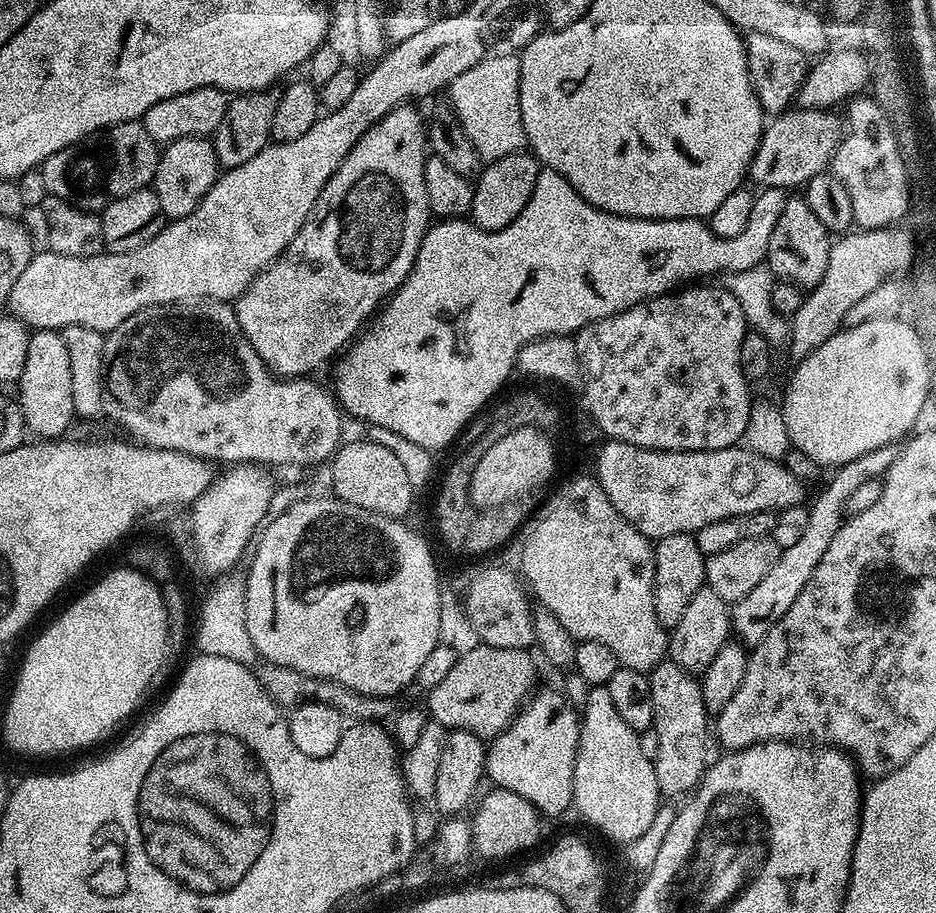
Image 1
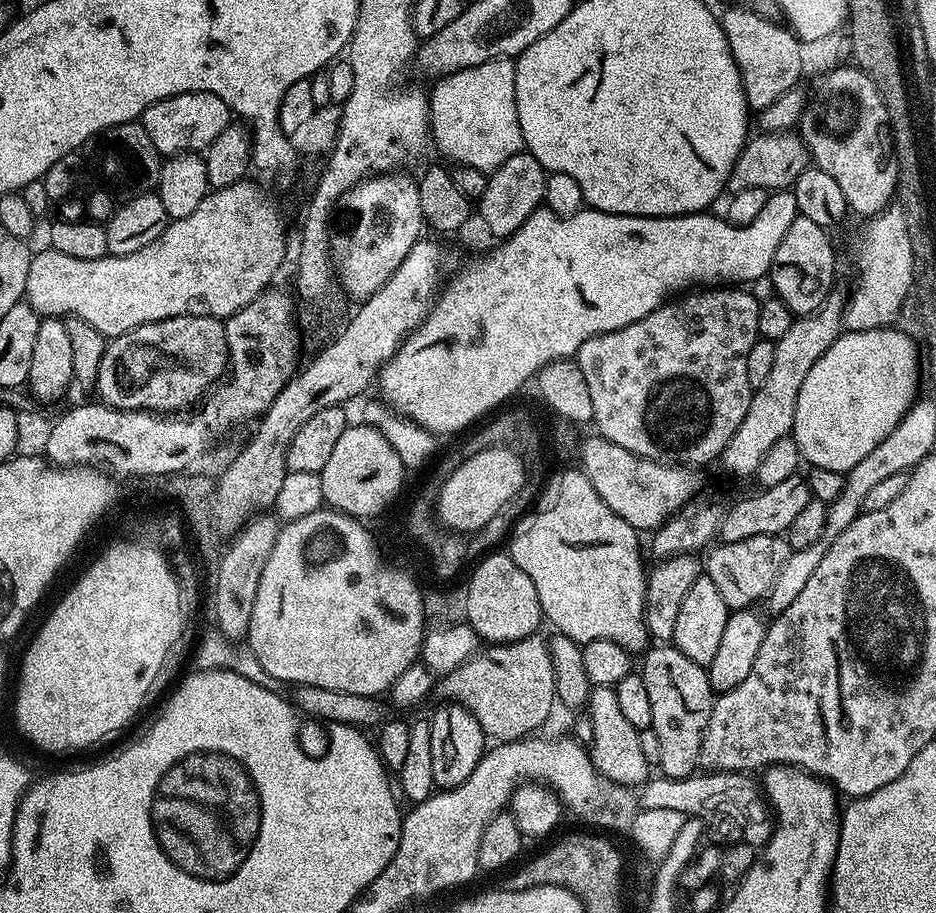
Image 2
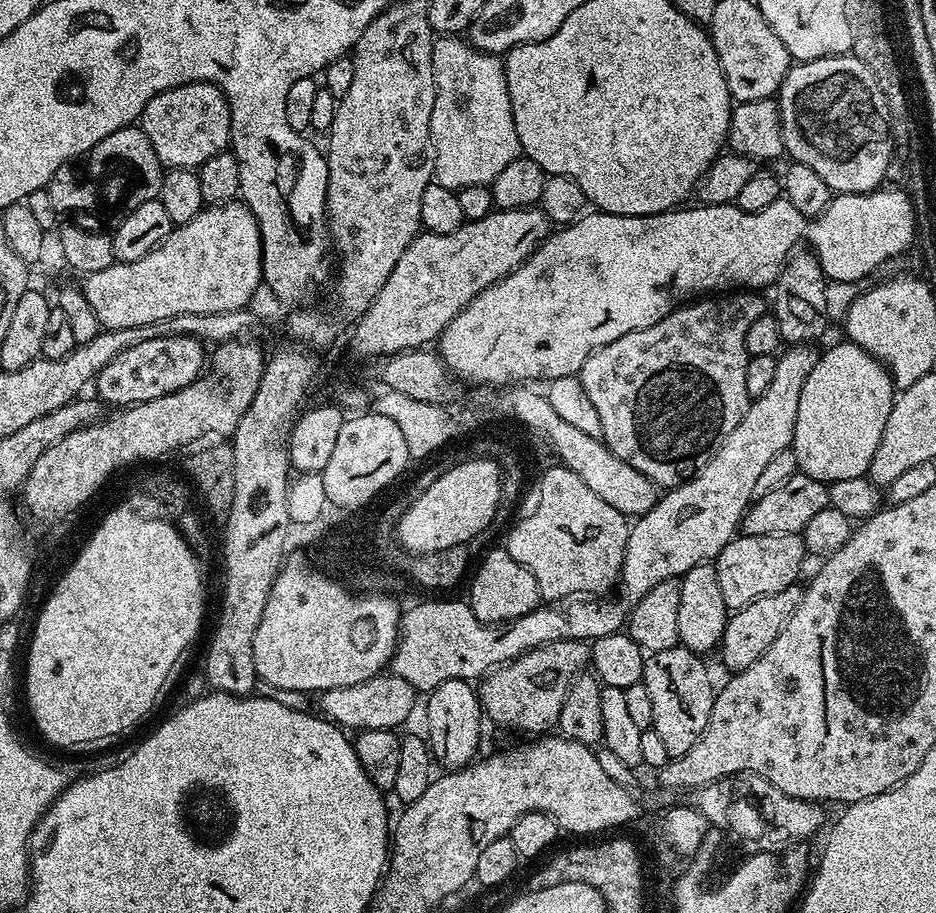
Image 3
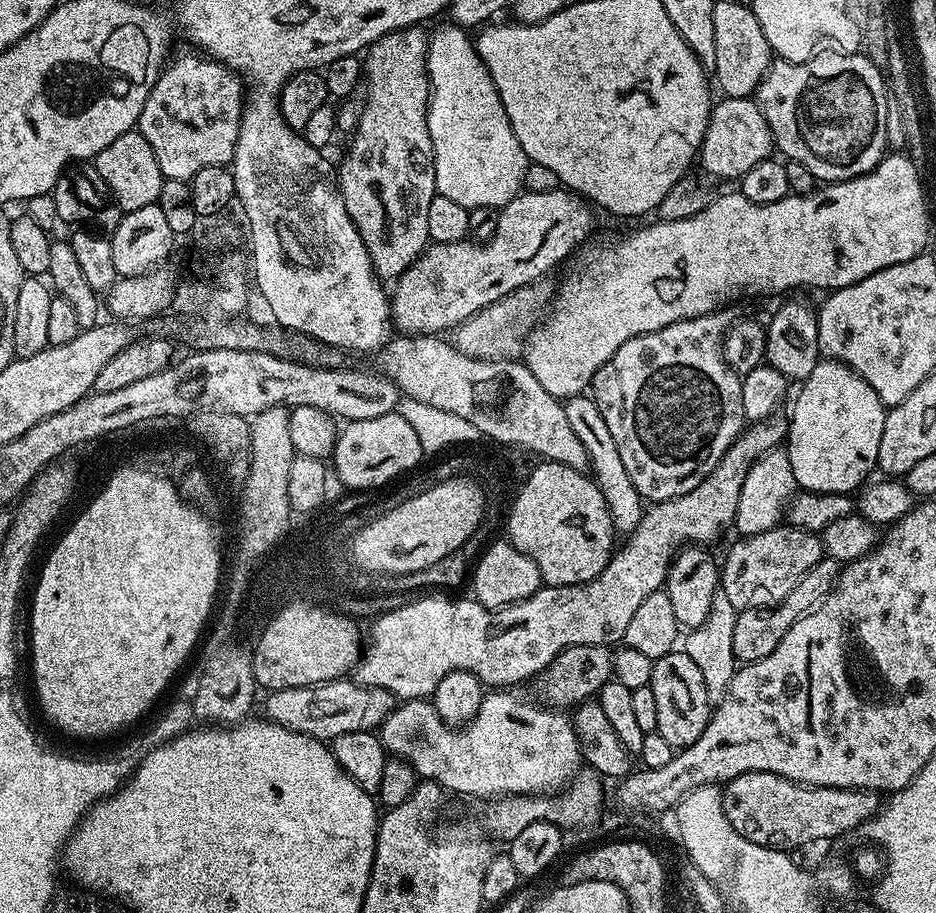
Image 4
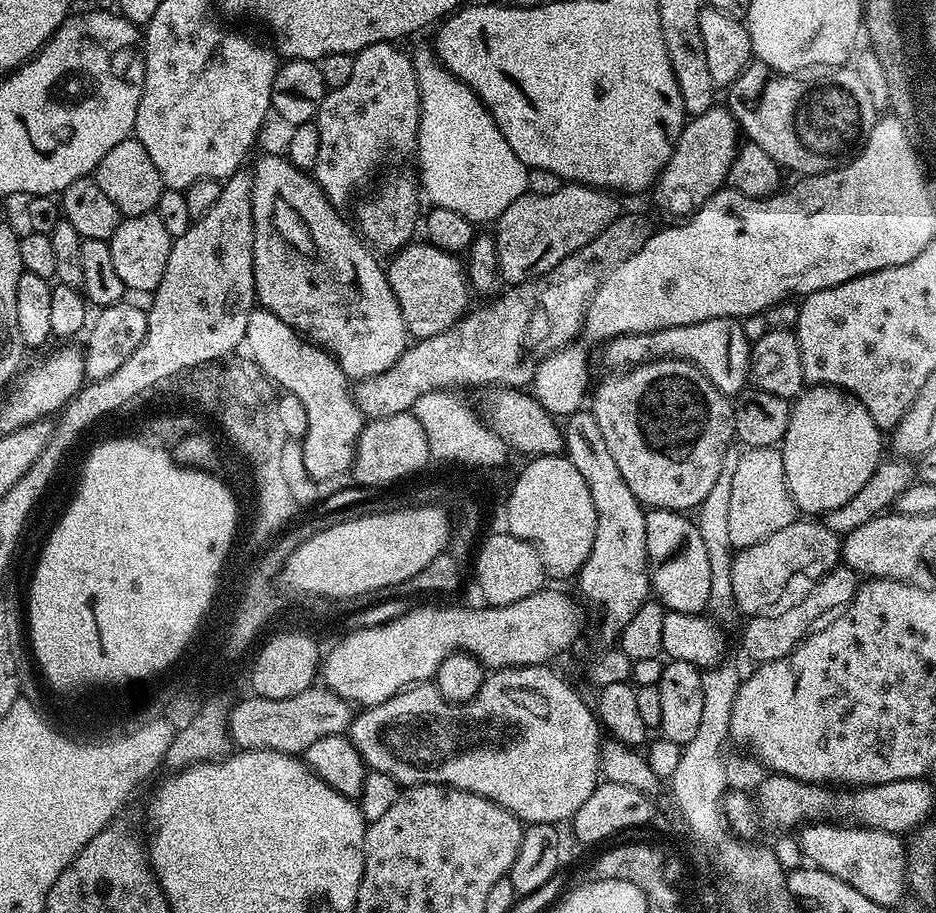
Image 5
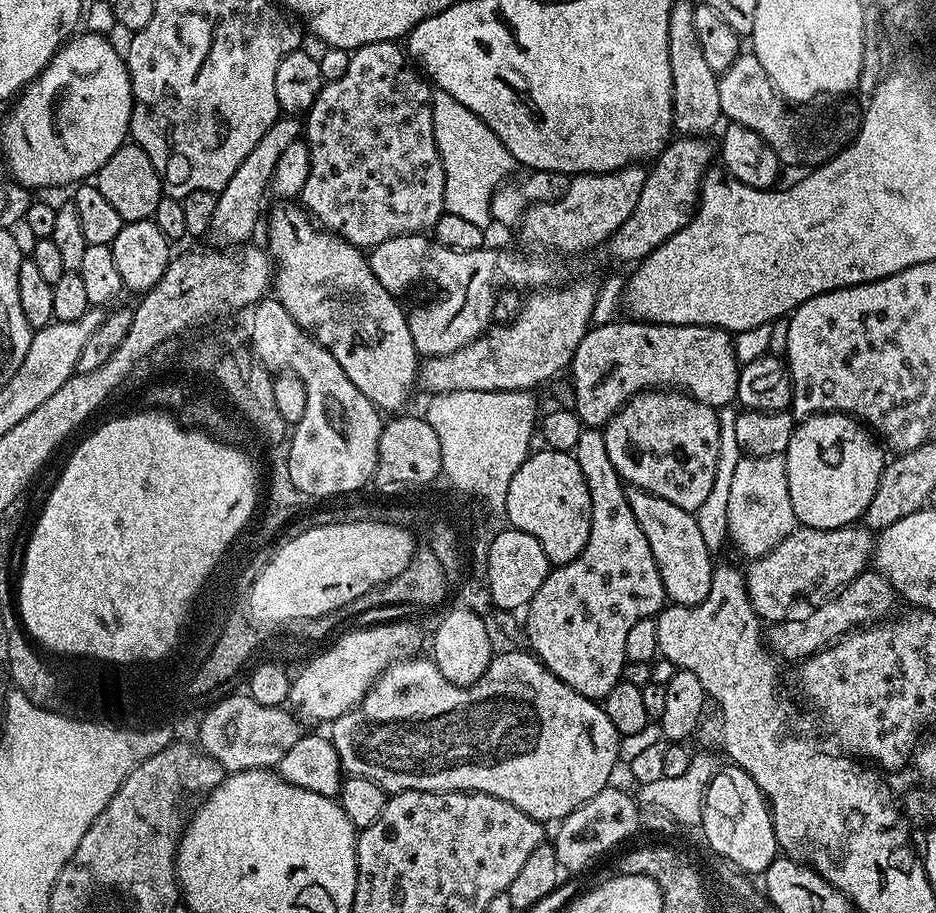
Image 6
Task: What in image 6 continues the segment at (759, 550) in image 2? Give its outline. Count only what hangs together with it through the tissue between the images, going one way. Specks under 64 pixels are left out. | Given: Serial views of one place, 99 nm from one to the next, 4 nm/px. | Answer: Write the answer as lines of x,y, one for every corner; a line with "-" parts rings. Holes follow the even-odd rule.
797,526
792,533
778,546
765,556
759,556
751,561
746,568
746,583
748,585
748,597
756,612
764,622
779,622
787,620
793,615
796,603
800,599
809,600
809,605
815,606
824,603
836,595
845,584
851,582
859,572
869,567
874,556
874,536
869,529
863,526
849,526
846,528
831,528
830,530
818,530
817,528
805,528

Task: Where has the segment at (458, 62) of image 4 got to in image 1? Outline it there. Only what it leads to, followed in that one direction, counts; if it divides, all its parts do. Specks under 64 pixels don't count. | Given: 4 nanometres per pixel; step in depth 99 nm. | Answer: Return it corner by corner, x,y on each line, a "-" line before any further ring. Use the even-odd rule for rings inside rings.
489,54
446,89
451,111
484,162
506,158
525,147
520,105
520,57

